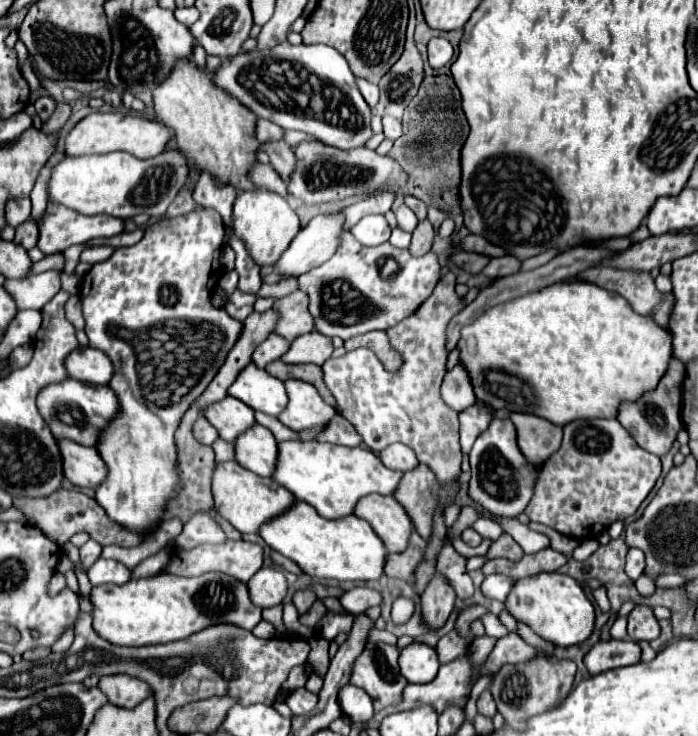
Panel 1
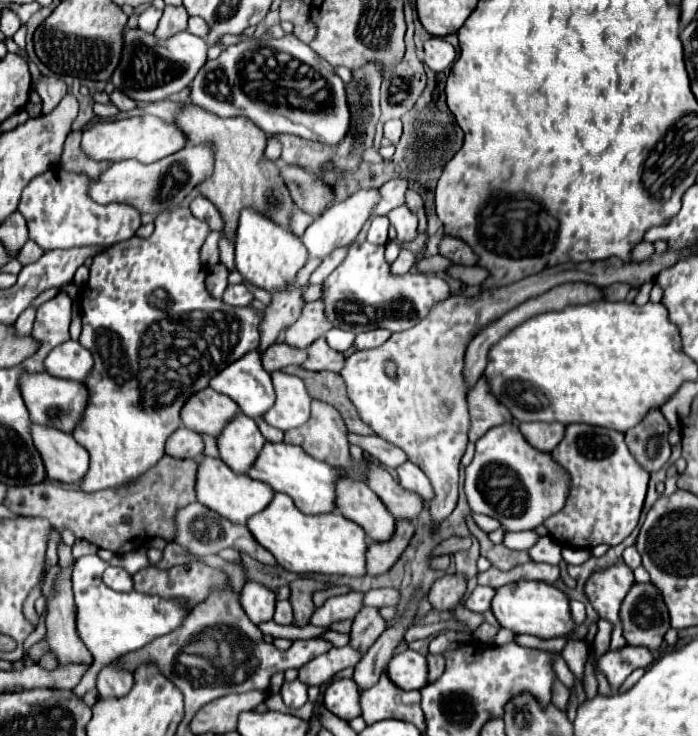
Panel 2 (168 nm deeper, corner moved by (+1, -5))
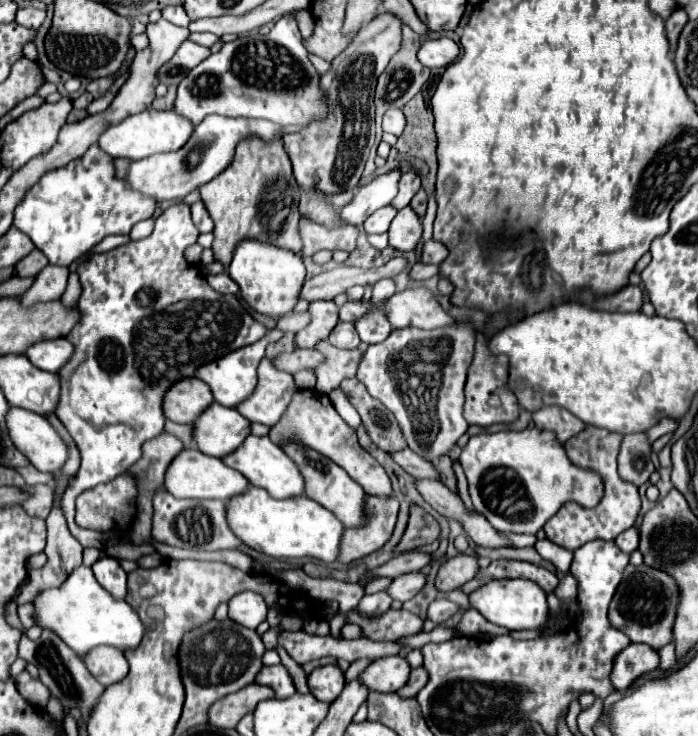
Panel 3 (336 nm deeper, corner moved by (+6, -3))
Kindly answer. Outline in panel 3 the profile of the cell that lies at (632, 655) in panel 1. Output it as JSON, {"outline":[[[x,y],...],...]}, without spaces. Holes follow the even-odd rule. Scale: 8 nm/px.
{"outline":[[[630,644],[616,658],[610,672],[610,682],[616,690],[626,690],[636,678],[658,668],[658,652],[646,644]]]}

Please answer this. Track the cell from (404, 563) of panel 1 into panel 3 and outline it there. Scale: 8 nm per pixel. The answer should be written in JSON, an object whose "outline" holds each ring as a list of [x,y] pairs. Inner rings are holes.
{"outline":[[[368,496],[368,510],[372,516],[364,524],[364,528],[344,530],[338,562],[348,566],[356,560],[362,560],[370,554],[374,554],[376,550],[380,550],[394,532],[394,526],[398,520],[398,508],[400,508],[400,504],[396,498]]]}

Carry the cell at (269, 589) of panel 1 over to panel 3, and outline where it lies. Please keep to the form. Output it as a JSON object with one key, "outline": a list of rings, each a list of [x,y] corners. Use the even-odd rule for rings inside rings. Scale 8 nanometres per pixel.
{"outline":[[[244,590],[236,594],[228,602],[228,608],[230,608],[228,616],[246,628],[258,628],[258,624],[266,620],[266,612],[268,612],[264,598],[252,590]]]}

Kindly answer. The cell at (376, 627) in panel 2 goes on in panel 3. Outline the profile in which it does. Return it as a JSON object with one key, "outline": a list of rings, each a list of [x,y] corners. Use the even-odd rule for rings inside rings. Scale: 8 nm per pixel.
{"outline":[[[378,592],[378,594],[372,594],[372,596],[364,596],[356,610],[364,618],[378,618],[390,608],[390,604],[392,604],[392,598],[386,592]]]}

